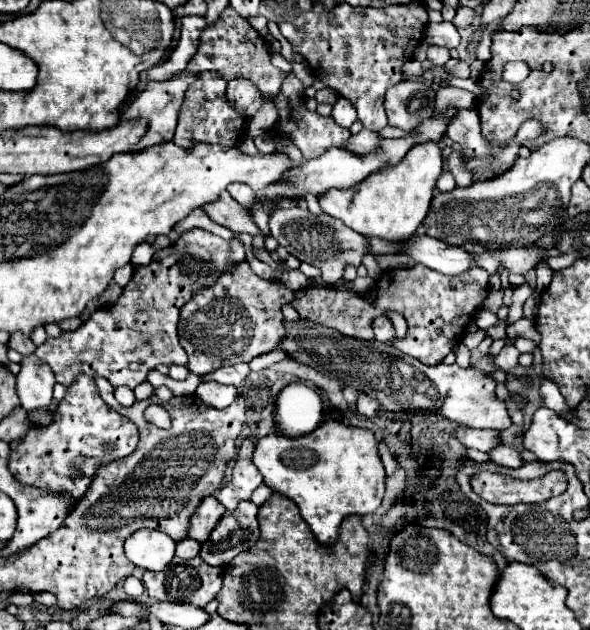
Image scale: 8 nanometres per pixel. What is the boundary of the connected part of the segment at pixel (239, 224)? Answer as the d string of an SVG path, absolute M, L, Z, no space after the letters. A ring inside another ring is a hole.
M222 191L220 199L214 201L214 203L208 203L204 205L204 211L208 213L208 217L214 221L214 223L220 223L224 227L228 227L230 231L234 233L250 233L252 237L262 237L266 239L266 235L260 231L260 227L254 223L254 217L250 215L248 209L244 209L238 201L234 201L230 197L230 193Z

